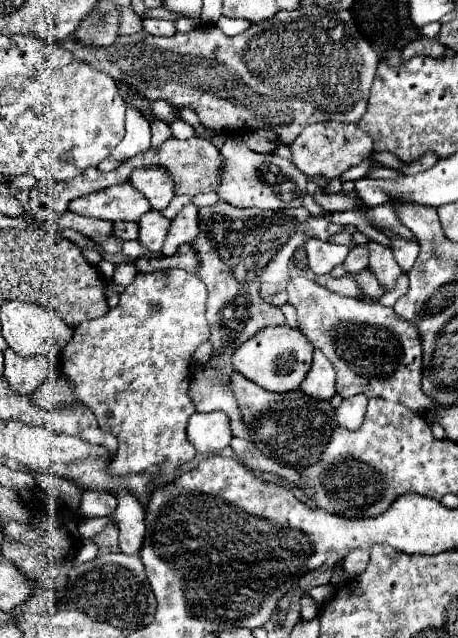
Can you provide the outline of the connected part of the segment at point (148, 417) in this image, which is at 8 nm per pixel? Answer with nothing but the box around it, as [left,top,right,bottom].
[61,269,209,483]

